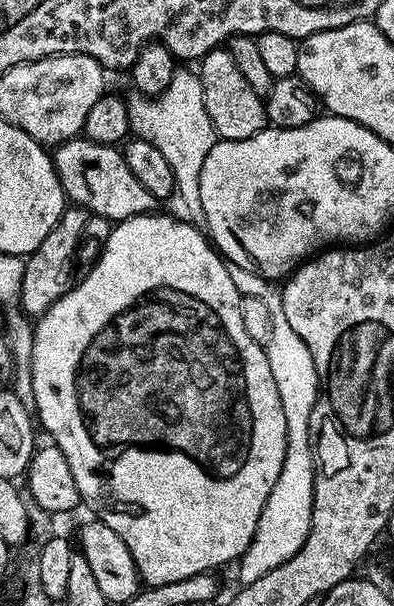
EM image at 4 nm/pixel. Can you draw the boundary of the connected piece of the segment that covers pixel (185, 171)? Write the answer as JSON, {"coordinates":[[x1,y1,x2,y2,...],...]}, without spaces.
{"coordinates":[[180,67,170,81,170,86,156,98,145,97,138,92,127,96,130,111,131,134,137,139,153,143,161,151,174,171,176,195,180,197,188,214,182,219,200,232,207,232,209,224,201,199,201,171,210,148,217,144,218,138,206,112,202,83,199,74]]}

